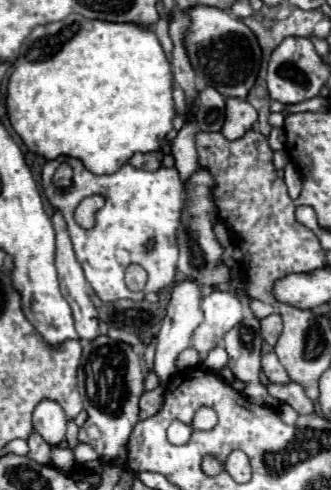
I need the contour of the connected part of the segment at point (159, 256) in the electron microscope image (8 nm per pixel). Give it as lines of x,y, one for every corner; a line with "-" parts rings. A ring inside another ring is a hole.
58,156
44,164
42,186
50,204
64,214
76,260
82,264
84,276
100,300
116,302
122,298
130,298
140,302
146,292
160,292
162,288
174,284
178,262
176,230
184,206
182,182
176,168
158,168
154,172
146,172
124,164
110,176
96,176
86,170
86,166
78,158
-
62,162
68,162
74,168
72,184
66,190
58,190
52,182
52,170
56,170
-
94,194
104,196
106,204
96,212
96,226
92,230
84,230
74,222
74,208
84,198
-
148,242
152,242
152,250
146,250
-
132,262
144,266
144,270
148,272
148,284
140,292
130,292
124,284
124,270

